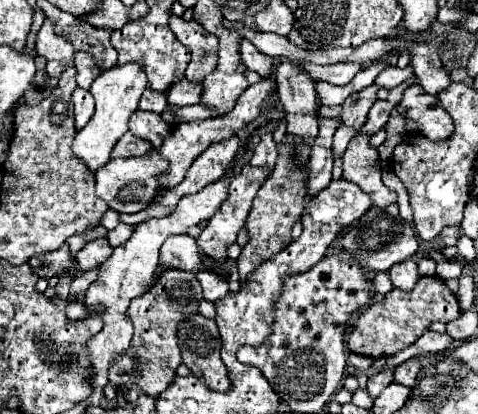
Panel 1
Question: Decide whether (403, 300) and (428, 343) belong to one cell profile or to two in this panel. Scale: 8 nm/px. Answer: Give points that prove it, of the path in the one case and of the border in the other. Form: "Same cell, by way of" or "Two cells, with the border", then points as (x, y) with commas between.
Two cells, with the border (387, 358), (394, 356), (396, 353), (402, 351), (402, 349), (405, 349), (406, 347), (413, 345), (427, 330), (429, 330)

